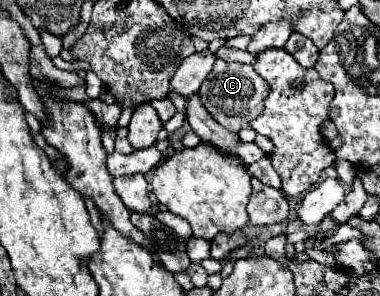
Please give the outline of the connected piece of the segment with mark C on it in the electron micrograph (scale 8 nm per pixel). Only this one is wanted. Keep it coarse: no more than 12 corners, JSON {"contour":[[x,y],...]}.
{"contour":[[216,59],[200,101],[228,131],[250,129],[268,85],[250,67]]}

